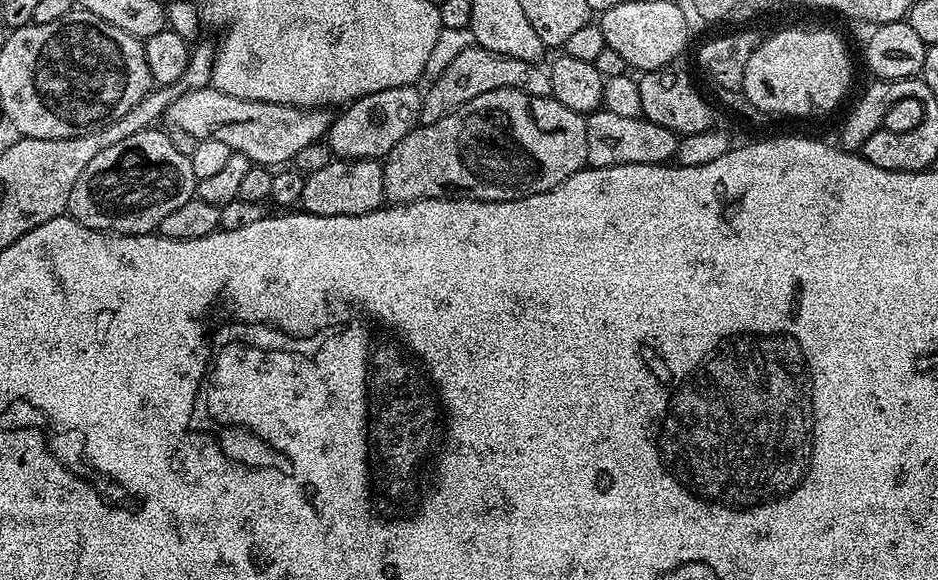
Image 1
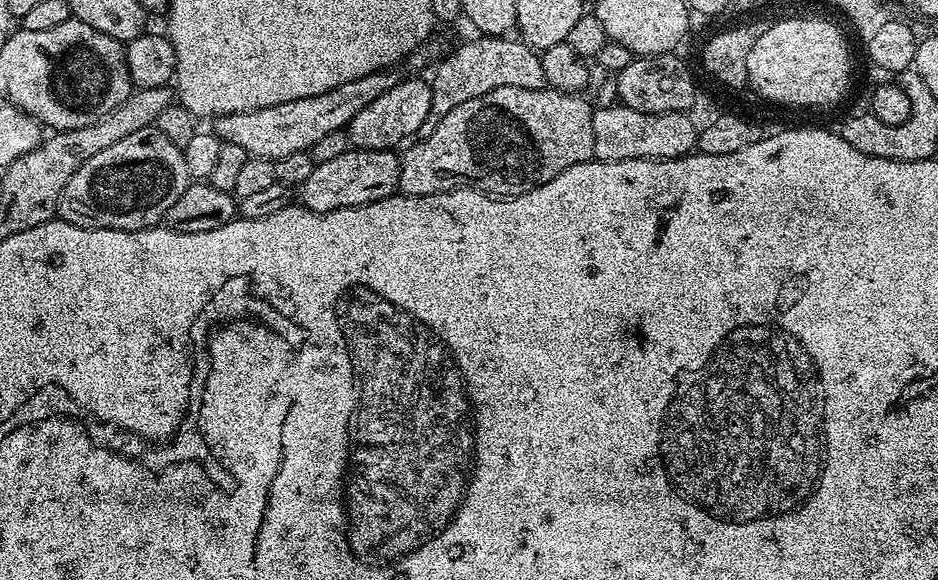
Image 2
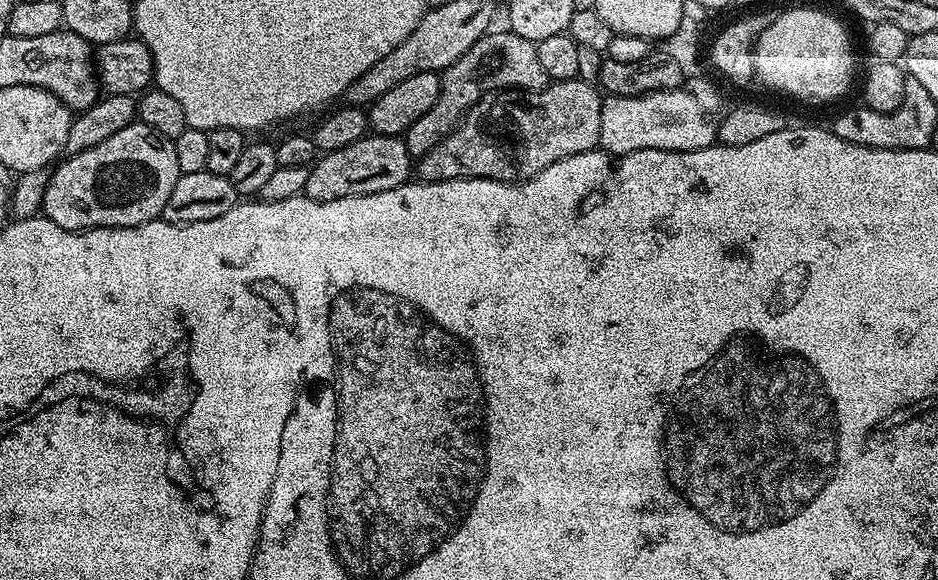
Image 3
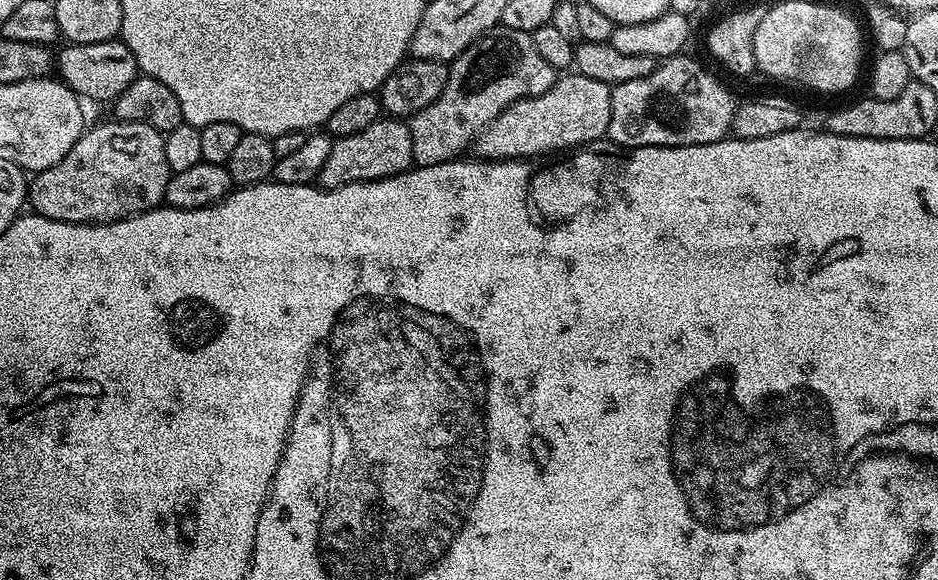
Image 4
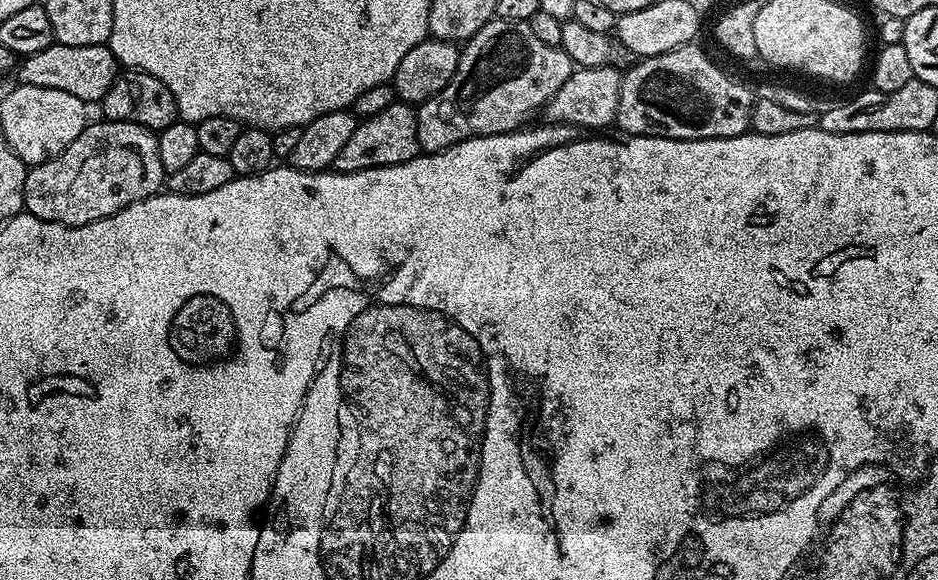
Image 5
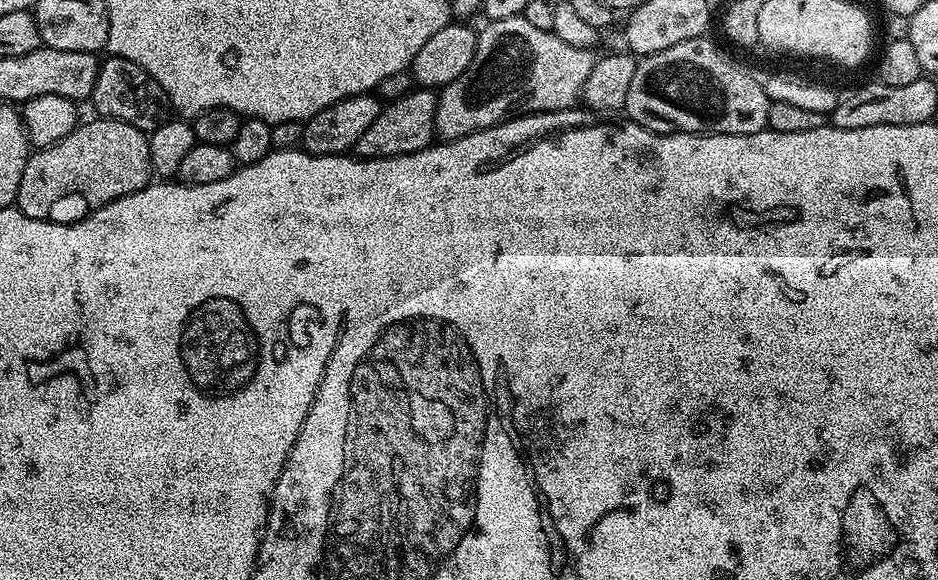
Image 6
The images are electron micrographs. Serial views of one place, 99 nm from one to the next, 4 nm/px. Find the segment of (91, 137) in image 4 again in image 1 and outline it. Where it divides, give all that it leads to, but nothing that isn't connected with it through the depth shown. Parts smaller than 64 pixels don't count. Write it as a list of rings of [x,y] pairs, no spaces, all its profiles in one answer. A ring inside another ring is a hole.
[[[153,126],[131,134],[130,138],[107,147],[96,158],[91,159],[70,194],[67,211],[72,219],[96,232],[111,232],[118,236],[147,236],[159,229],[162,218],[167,218],[173,210],[178,210],[178,206],[193,200],[197,178],[194,166],[190,166],[190,156],[174,150],[168,132],[159,130],[159,127]]]

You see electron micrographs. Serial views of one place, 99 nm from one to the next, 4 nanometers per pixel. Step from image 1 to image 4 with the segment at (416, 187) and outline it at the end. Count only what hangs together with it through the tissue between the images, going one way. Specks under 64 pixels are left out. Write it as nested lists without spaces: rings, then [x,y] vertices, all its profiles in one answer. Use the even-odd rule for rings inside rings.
[[[564,74],[557,79],[546,94],[538,94],[530,98],[522,98],[514,102],[494,122],[484,127],[475,141],[474,148],[477,148],[481,157],[490,160],[523,160],[525,158],[537,158],[544,156],[547,152],[560,152],[563,148],[576,150],[581,146],[592,146],[595,140],[604,140],[610,126],[610,98],[612,97],[613,85],[606,82],[597,82],[595,78],[586,78],[579,74]]]

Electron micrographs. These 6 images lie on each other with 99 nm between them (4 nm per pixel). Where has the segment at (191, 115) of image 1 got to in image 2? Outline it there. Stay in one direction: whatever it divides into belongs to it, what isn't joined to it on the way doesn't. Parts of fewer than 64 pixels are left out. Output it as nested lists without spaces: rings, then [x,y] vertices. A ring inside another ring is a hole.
[[[396,66],[386,67],[362,78],[354,78],[354,82],[342,82],[342,86],[326,90],[326,94],[314,94],[310,98],[298,98],[282,102],[278,106],[217,116],[211,121],[210,128],[220,141],[234,142],[234,146],[242,146],[242,150],[246,150],[249,157],[260,156],[263,160],[275,162],[298,151],[309,151],[314,142],[326,138],[326,134],[345,131],[354,114],[358,114],[358,110],[370,106],[374,98],[386,94],[386,90],[390,90],[401,80],[402,72],[399,70]]]

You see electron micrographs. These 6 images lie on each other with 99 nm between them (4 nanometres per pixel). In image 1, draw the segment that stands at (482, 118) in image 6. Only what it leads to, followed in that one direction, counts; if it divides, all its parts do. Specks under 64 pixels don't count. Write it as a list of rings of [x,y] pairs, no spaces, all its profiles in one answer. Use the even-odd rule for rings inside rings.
[[[473,46],[462,50],[442,74],[438,74],[429,86],[428,92],[422,96],[422,110],[420,111],[420,124],[433,124],[443,116],[450,115],[455,108],[461,108],[470,98],[478,98],[478,94],[490,94],[490,90],[503,88],[517,88],[531,96],[551,96],[550,74],[548,68],[531,60],[519,60],[502,54],[494,54],[490,50]]]

